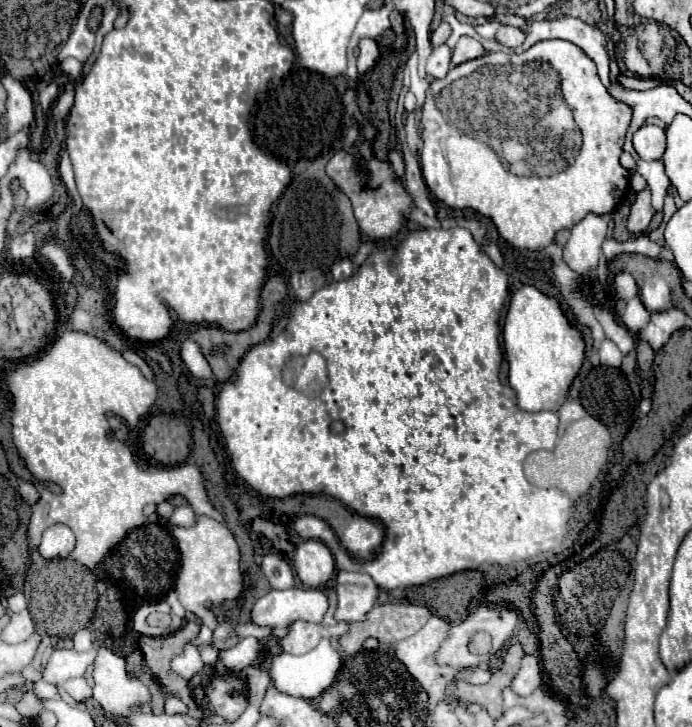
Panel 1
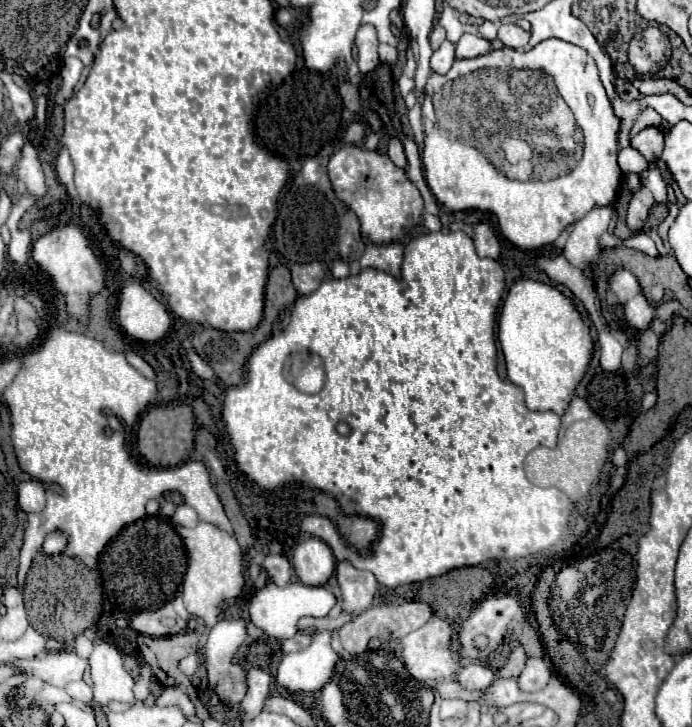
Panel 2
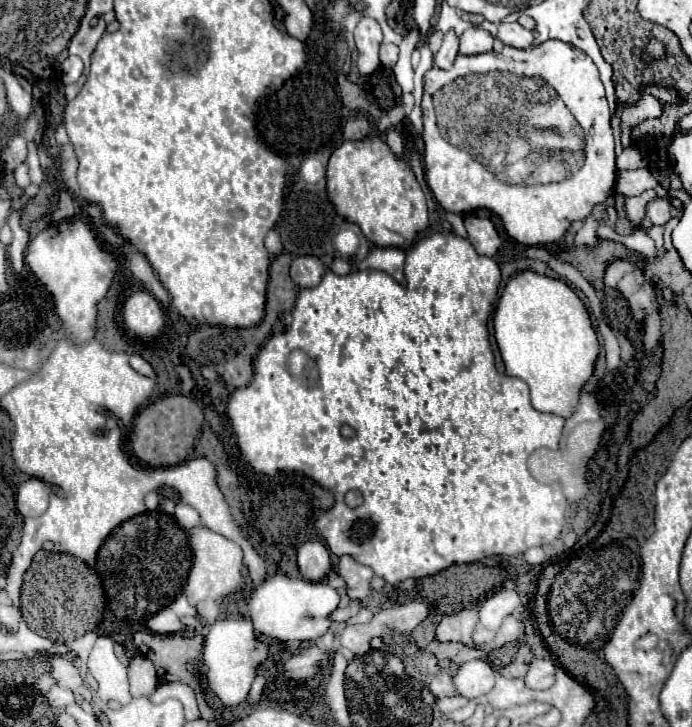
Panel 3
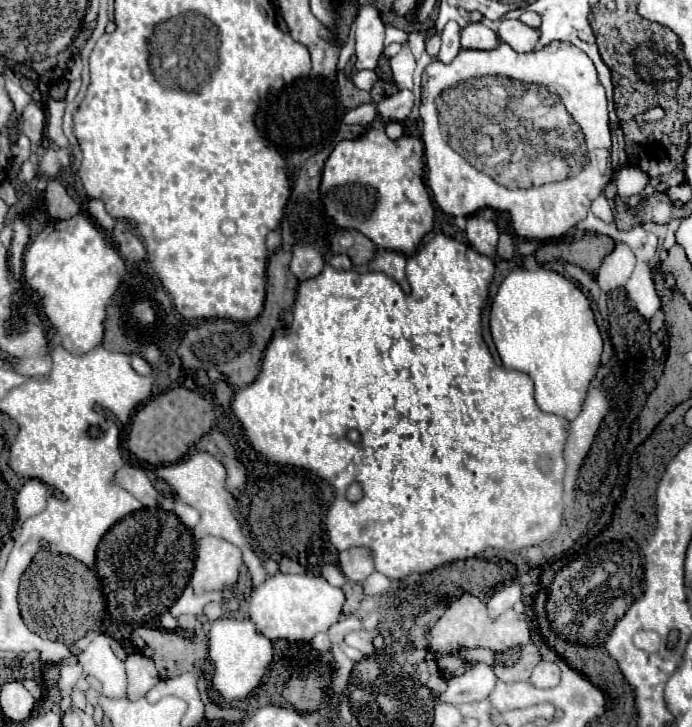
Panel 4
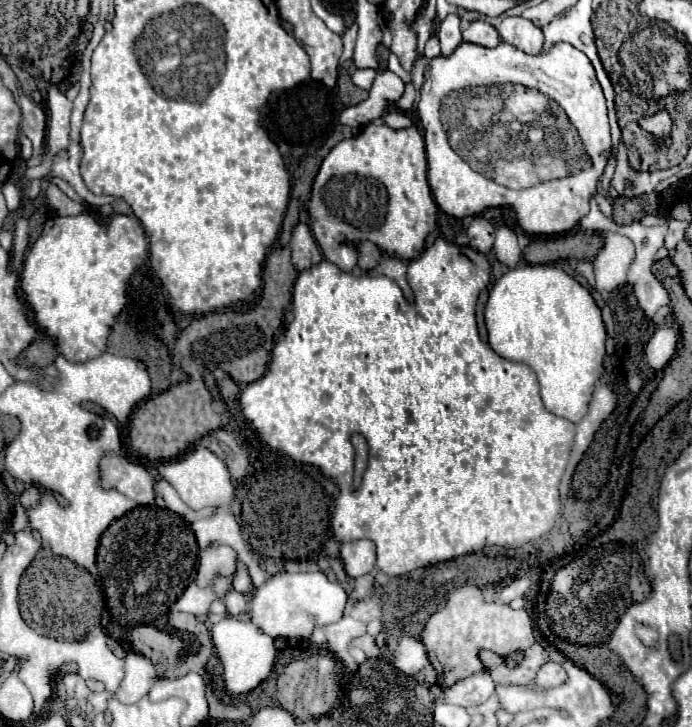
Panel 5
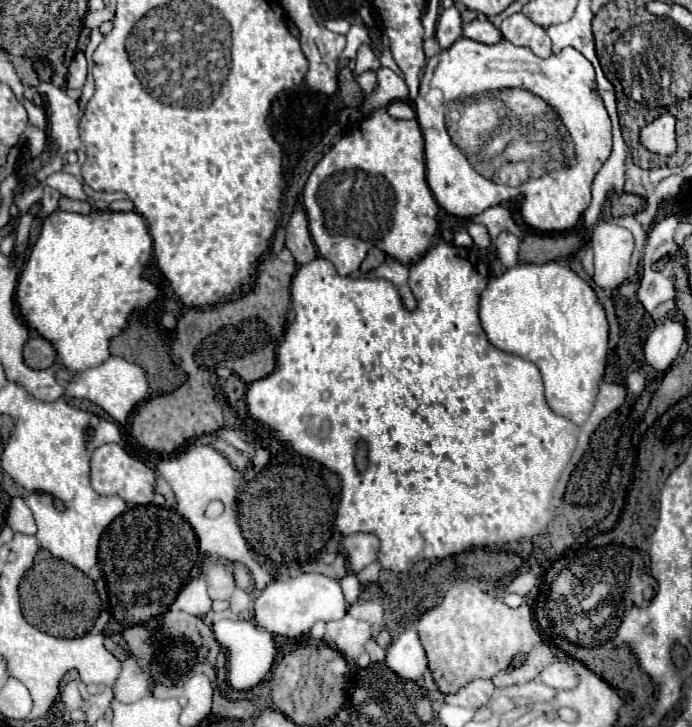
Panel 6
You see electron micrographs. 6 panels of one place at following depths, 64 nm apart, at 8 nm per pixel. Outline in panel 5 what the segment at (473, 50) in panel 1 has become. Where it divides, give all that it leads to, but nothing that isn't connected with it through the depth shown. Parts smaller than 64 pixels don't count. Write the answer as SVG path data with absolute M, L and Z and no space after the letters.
M476 20L472 22L464 32L462 32L462 40L470 42L470 44L478 44L484 48L494 48L500 44L500 36L496 32L494 26L486 24L484 20Z

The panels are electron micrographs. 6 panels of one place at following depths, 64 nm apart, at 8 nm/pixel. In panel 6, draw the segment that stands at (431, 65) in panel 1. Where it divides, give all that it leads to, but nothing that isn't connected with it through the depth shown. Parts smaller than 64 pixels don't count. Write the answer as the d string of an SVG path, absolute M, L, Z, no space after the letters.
M452 6L448 10L442 10L436 24L436 40L440 42L440 48L442 50L450 48L460 36L462 36L462 22L458 8Z

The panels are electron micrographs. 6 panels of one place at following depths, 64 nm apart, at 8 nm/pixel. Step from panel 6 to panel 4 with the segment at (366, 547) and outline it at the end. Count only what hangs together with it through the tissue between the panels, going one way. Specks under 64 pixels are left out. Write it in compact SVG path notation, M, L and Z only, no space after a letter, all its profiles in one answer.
M350 548L348 552L340 552L338 560L340 560L342 574L350 582L362 584L374 572L372 558L368 556L368 552L364 552L364 548Z

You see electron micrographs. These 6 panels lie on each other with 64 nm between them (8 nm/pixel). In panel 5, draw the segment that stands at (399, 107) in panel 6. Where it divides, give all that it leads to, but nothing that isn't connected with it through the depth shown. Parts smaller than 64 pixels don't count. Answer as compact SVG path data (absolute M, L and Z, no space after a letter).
M386 112L384 114L384 122L386 126L390 126L392 130L402 130L402 128L408 128L412 124L412 118L404 112Z

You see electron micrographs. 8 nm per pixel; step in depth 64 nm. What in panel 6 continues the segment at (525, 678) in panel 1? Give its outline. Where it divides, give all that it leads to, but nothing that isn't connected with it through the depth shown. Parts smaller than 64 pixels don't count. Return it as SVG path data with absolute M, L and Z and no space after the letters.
M552 662L540 672L540 680L554 690L568 690L576 686L576 672L572 662Z

